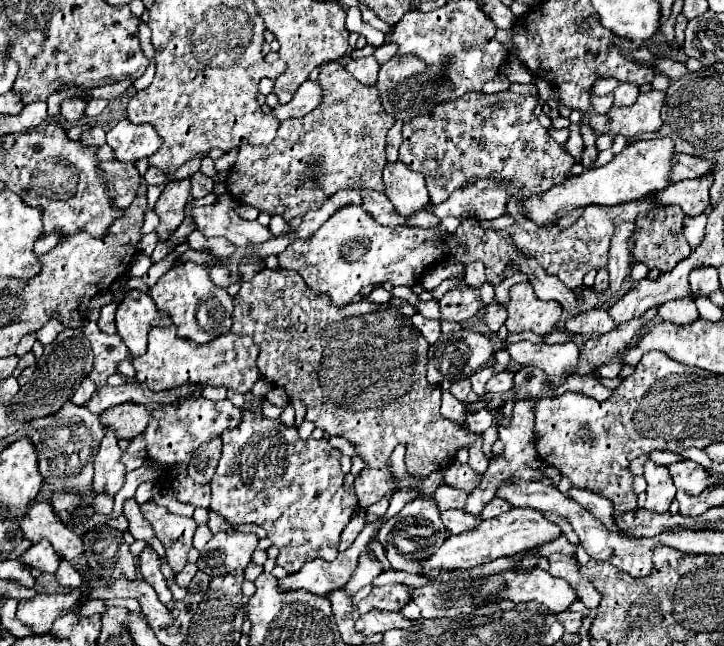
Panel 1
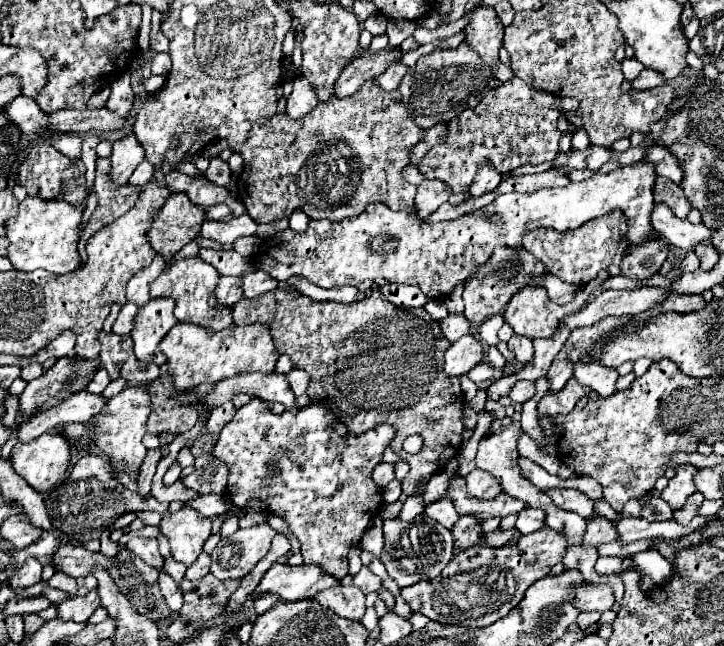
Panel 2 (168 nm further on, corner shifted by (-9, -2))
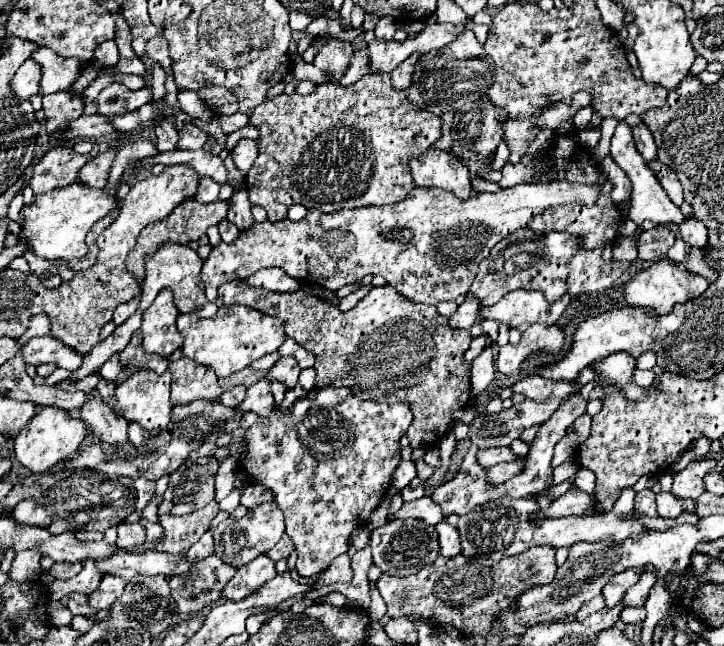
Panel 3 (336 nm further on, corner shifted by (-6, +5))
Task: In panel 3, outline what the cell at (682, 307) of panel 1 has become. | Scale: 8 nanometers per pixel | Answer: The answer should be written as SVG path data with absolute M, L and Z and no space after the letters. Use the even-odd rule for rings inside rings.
M662 259L662 261L652 263L648 269L642 269L638 275L634 275L634 279L630 279L626 283L624 297L634 307L638 307L638 305L640 307L650 307L656 313L664 315L664 313L670 313L670 309L676 303L686 303L686 301L690 301L694 297L700 297L706 289L708 289L706 279L702 279L700 275L690 275L684 265Z

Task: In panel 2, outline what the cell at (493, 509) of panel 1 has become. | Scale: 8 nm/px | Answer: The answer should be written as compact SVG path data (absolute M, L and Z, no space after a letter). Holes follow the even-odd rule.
M525 508L519 512L519 518L517 518L517 530L521 534L531 534L531 532L537 532L545 526L545 512L541 510L533 510L533 508Z

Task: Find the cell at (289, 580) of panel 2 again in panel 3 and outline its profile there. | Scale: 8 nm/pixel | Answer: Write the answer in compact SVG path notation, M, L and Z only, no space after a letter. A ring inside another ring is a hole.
M260 555L252 563L240 567L222 593L230 601L242 601L250 593L254 593L254 589L260 589L262 585L266 585L266 581L272 581L274 575L278 575L274 561L266 555Z

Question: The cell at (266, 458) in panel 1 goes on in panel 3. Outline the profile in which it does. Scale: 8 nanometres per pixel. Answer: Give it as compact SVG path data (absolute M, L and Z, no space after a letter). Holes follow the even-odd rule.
M322 387L314 393L298 399L290 409L274 407L270 417L258 417L258 421L244 433L244 453L240 459L240 471L250 483L266 485L284 513L286 533L298 549L296 571L302 577L316 577L338 555L346 553L348 539L356 527L364 527L370 521L372 511L380 505L390 487L392 473L400 463L400 437L412 423L412 413L406 403L376 403L354 399L350 389Z

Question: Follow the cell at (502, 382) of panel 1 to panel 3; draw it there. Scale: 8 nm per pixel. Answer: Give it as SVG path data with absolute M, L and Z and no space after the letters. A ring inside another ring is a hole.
M528 375L528 377L520 379L520 381L516 381L512 385L512 391L514 393L522 393L528 399L544 401L544 399L548 399L548 395L552 391L552 385L554 385L552 379L544 379L540 375Z

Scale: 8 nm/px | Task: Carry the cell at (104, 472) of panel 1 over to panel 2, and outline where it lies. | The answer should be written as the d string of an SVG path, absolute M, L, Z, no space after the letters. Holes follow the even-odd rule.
M125 386L117 396L113 396L105 408L89 422L85 422L91 432L93 432L93 440L97 442L97 446L111 458L113 470L115 474L119 470L125 470L129 474L137 474L139 466L147 454L147 448L143 446L143 436L147 434L147 418L151 414L151 394L147 386Z

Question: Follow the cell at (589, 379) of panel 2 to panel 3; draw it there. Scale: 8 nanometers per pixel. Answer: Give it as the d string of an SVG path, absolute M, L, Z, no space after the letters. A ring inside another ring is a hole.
M612 353L610 357L602 357L602 361L596 361L598 365L596 375L604 381L614 383L628 399L644 399L646 391L630 381L634 371L634 357L628 353Z

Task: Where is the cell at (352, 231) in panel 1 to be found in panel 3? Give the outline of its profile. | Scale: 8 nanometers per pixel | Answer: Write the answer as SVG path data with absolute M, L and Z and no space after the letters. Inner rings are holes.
M550 181L546 185L514 185L510 189L500 189L498 193L478 193L466 201L456 199L452 193L442 189L420 189L414 187L404 201L394 205L380 205L380 207L360 207L360 209L340 209L334 213L320 213L308 211L308 215L292 223L282 219L278 223L262 221L254 223L248 231L242 231L240 237L232 243L220 243L212 247L212 253L204 261L202 267L202 283L208 301L218 298L217 289L230 279L246 279L252 273L266 269L266 267L280 267L290 277L310 283L314 287L338 291L342 285L348 285L356 279L364 279L366 275L382 275L388 285L392 285L400 295L408 297L414 303L428 303L434 305L438 301L454 301L458 295L466 295L474 277L478 263L488 251L506 235L526 227L534 217L544 213L546 209L556 209L562 205L594 205L600 197L600 185L586 185L586 183L570 183L570 181Z

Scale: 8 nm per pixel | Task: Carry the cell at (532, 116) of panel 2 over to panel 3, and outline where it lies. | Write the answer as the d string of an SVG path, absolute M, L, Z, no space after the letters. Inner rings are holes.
M540 113L528 119L504 119L502 129L504 129L504 143L508 145L510 153L526 153L530 141L536 139L540 127L536 125L540 119Z

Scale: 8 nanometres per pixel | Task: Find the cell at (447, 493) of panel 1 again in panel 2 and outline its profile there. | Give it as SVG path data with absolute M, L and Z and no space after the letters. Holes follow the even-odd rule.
M475 468L467 478L467 490L473 498L479 498L479 500L491 500L495 496L501 494L501 484L497 478L489 476L487 472Z

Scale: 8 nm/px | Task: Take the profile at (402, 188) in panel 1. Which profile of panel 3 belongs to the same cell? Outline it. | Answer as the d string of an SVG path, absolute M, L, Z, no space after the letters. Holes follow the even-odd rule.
M428 149L418 159L410 161L414 187L438 187L454 193L456 197L470 197L470 171L452 153Z

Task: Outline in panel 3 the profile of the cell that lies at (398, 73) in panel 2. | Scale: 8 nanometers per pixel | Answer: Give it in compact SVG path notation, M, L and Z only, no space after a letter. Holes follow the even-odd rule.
M420 55L408 57L406 61L402 61L402 65L398 65L398 67L392 71L392 85L394 85L394 89L406 89L406 87L410 87L412 73L414 73L414 63L418 61L418 57L420 57Z

